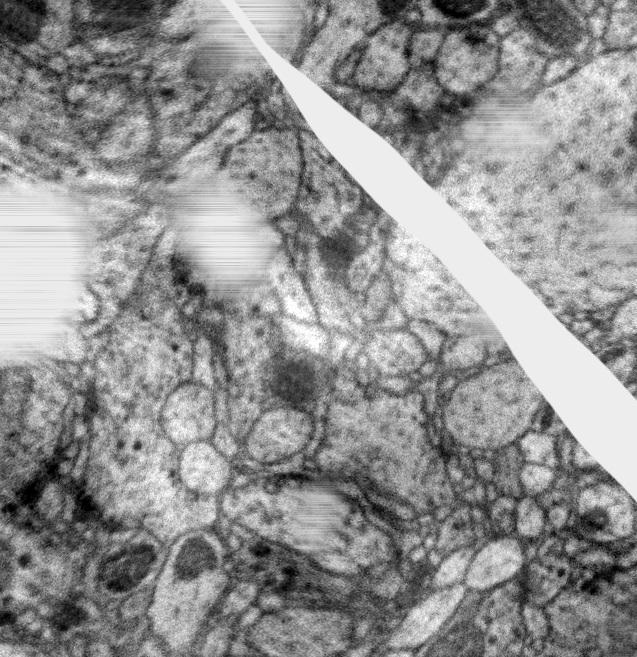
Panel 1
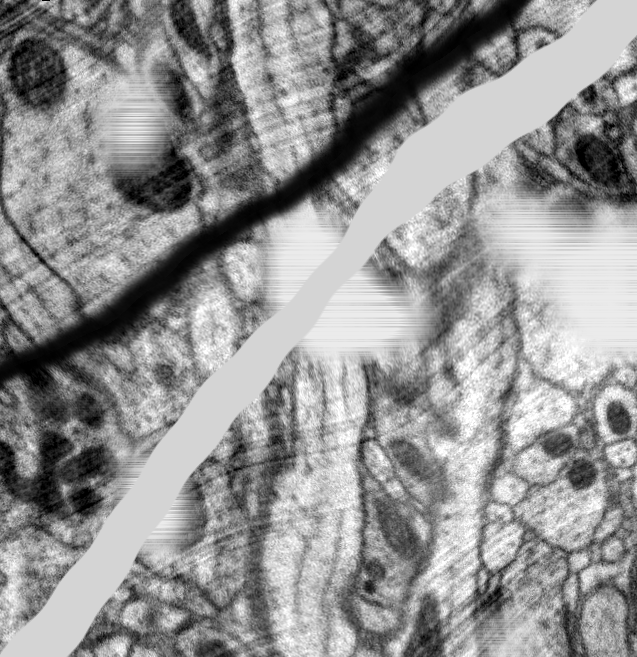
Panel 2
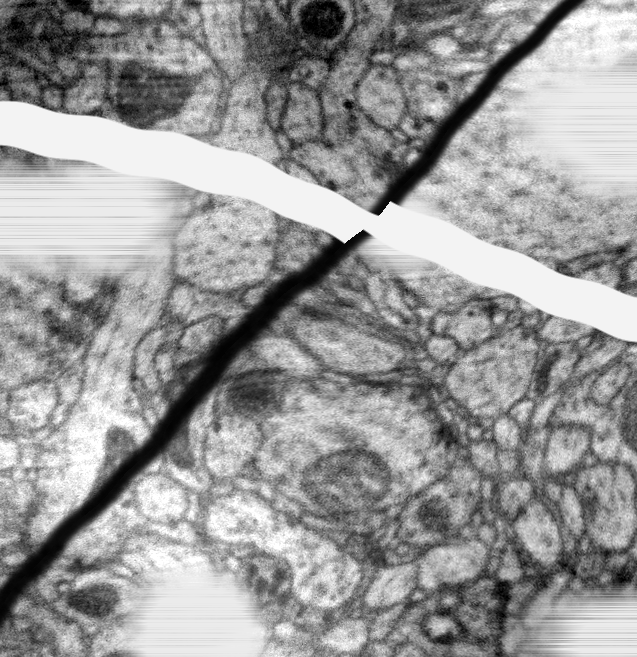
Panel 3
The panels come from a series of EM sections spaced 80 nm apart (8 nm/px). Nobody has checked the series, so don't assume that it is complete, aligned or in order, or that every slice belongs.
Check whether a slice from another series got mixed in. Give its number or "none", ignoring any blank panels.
2

